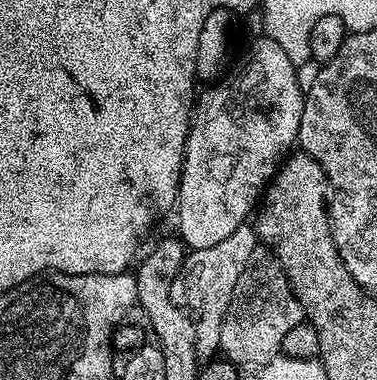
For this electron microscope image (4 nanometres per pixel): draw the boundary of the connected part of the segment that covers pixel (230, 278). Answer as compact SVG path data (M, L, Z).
M244 223L236 230L232 230L228 238L216 242L216 246L195 248L182 261L181 279L184 278L190 283L186 288L186 296L198 307L194 329L199 357L210 358L219 351L220 326L224 322L224 314L228 314L228 302L232 302L232 290L259 244L257 232L249 223Z

